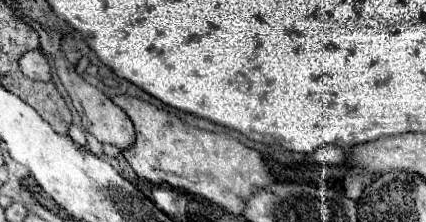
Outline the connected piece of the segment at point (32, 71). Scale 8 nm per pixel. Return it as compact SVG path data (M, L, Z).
M41 49L29 51L19 59L21 71L23 75L27 75L29 79L37 79L37 81L51 81L51 67L47 63L47 57L43 55Z

